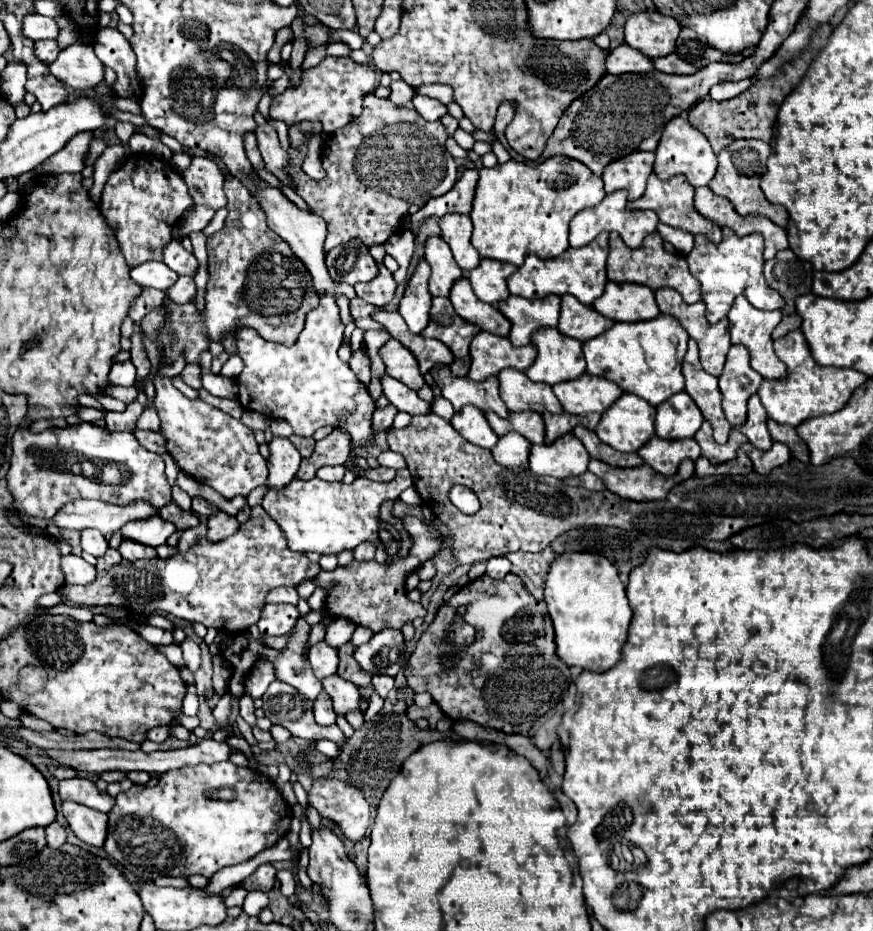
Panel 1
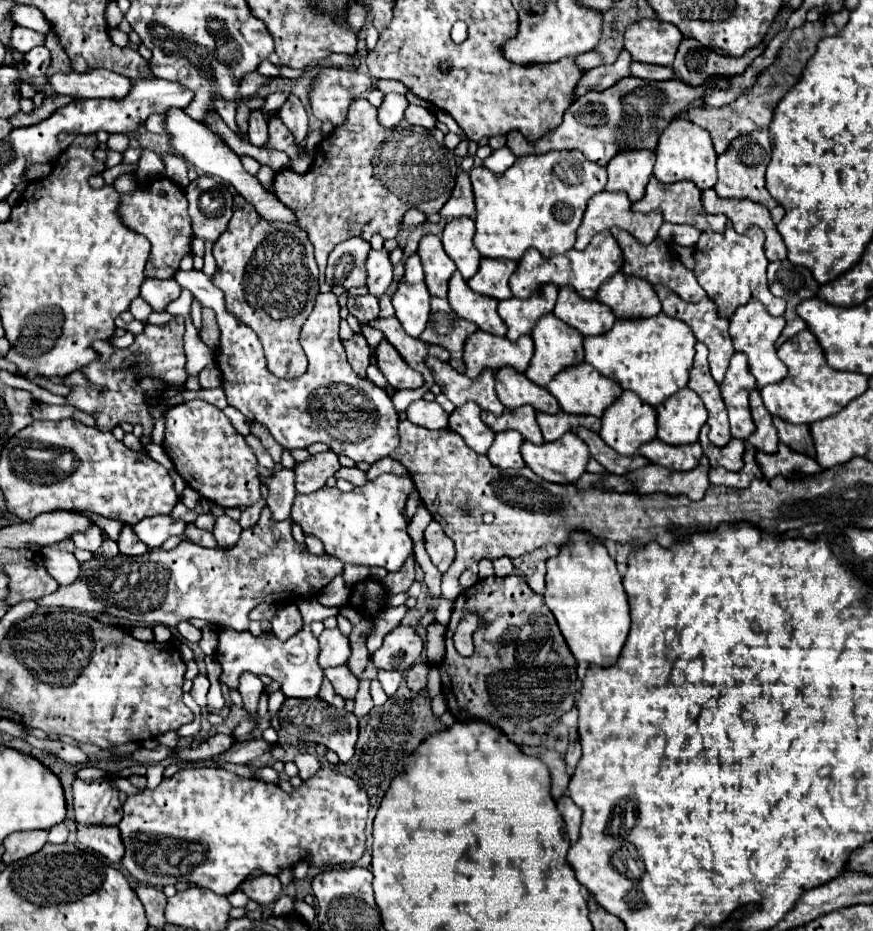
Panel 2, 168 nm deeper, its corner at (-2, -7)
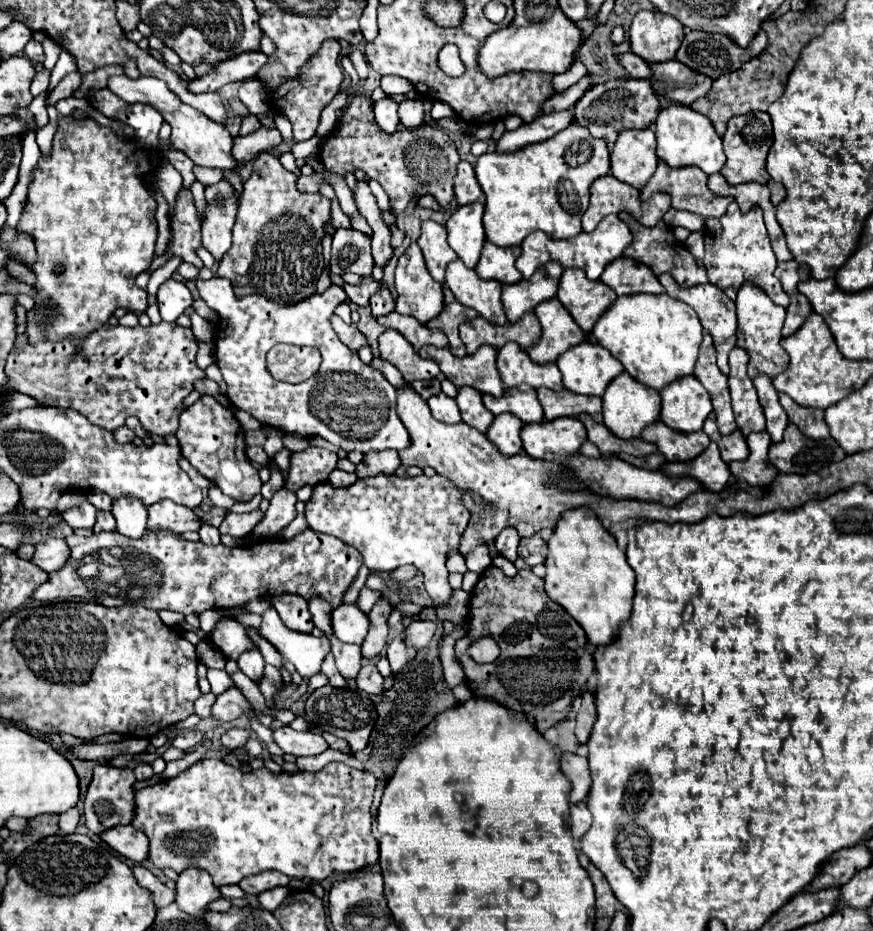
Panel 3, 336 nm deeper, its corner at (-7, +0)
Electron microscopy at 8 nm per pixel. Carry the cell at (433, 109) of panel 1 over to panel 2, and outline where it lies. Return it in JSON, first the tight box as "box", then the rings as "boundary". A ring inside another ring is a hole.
{"box":[406,105,436,129],"boundary":[[[410,105],[408,109],[406,109],[406,121],[410,123],[410,125],[420,125],[420,127],[426,127],[426,129],[432,129],[432,127],[436,127],[436,115],[430,111],[430,109],[426,109],[426,107],[418,107],[418,105]]]}

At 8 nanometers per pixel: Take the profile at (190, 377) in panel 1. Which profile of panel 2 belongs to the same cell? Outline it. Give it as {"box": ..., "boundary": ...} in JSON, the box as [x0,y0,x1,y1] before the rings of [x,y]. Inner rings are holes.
{"box":[198,363,222,389],"boundary":[[[210,363],[208,367],[204,367],[204,371],[200,371],[198,375],[200,379],[200,387],[202,389],[212,389],[212,387],[222,387],[222,375],[216,363]]]}

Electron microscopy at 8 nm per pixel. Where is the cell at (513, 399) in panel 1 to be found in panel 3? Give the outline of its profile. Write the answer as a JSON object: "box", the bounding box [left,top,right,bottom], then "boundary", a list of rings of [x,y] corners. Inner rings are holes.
{"box":[497,344,561,390],"boundary":[[[505,344],[497,356],[497,368],[501,372],[501,380],[507,388],[529,384],[533,388],[551,388],[561,390],[561,372],[557,364],[533,364],[527,352],[521,352],[517,344]]]}

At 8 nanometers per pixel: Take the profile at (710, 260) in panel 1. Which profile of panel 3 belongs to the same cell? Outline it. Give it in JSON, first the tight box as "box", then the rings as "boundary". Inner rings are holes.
{"box":[703,208,789,308],"boundary":[[[751,208],[747,214],[731,210],[721,218],[709,218],[705,222],[703,264],[707,266],[709,282],[721,288],[731,300],[735,300],[737,290],[741,288],[743,282],[753,282],[759,288],[763,288],[777,306],[785,308],[789,304],[787,292],[781,288],[781,282],[773,276],[777,268],[777,258],[771,250],[771,242],[763,224],[761,208]]]}

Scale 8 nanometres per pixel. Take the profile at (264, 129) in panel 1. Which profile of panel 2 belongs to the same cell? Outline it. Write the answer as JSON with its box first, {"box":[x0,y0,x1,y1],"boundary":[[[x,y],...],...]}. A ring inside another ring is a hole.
{"box":[248,111,268,147],"boundary":[[[252,111],[250,127],[248,127],[248,139],[256,147],[266,147],[266,143],[268,143],[268,121],[266,121],[262,111]]]}

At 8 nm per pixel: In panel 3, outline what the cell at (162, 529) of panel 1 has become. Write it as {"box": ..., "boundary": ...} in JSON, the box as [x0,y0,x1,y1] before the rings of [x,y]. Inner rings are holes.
{"box":[147,500,203,534],"boundary":[[[161,500],[149,506],[147,512],[149,512],[147,524],[151,530],[159,528],[159,530],[171,530],[183,534],[183,532],[197,532],[203,524],[201,518],[191,508],[179,506],[171,500]]]}

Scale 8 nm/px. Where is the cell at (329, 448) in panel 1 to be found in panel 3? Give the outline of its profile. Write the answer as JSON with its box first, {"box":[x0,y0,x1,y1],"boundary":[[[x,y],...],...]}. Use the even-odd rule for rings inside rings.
{"box":[285,446,337,492],"boundary":[[[309,446],[307,450],[293,452],[289,460],[289,470],[285,474],[285,488],[295,492],[307,484],[321,484],[327,480],[331,470],[335,470],[335,464],[337,454],[323,448]]]}

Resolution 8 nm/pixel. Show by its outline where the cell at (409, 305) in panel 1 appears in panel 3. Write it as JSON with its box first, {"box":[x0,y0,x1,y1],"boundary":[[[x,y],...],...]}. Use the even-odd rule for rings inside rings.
{"box":[395,242,443,324],"boundary":[[[413,242],[397,262],[395,270],[397,302],[395,310],[417,318],[421,324],[435,318],[443,308],[443,284],[433,280],[417,242]]]}

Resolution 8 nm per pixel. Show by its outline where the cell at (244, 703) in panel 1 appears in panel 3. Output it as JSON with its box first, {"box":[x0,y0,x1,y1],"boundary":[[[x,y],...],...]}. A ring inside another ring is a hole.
{"box":[237,648,265,682],"boundary":[[[253,648],[253,652],[243,652],[237,660],[239,668],[243,674],[247,674],[253,682],[259,682],[261,676],[263,676],[263,666],[265,666],[265,660],[259,652],[259,648]]]}

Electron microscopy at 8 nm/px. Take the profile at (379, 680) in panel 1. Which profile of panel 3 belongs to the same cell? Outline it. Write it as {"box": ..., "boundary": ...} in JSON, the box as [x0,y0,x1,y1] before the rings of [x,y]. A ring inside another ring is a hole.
{"box":[387,632,417,672],"boundary":[[[405,632],[395,636],[391,640],[391,644],[387,646],[387,660],[389,660],[393,672],[399,672],[409,660],[413,660],[415,654],[417,654],[417,650],[413,650],[405,644]]]}

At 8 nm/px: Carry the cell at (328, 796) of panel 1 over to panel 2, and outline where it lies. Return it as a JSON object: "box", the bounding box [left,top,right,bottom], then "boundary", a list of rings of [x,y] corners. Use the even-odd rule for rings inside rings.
{"box":[118,767,368,895],"boundary":[[[200,767],[200,769],[184,769],[184,771],[178,771],[174,777],[170,779],[164,779],[156,789],[144,789],[136,795],[130,795],[126,799],[126,803],[122,805],[124,807],[124,817],[118,825],[120,829],[120,835],[122,835],[122,843],[126,847],[126,853],[124,853],[124,859],[122,859],[122,865],[128,869],[128,873],[138,879],[140,883],[146,883],[146,885],[160,885],[160,887],[166,887],[166,885],[176,885],[180,881],[184,883],[192,883],[192,885],[198,885],[198,887],[206,887],[206,889],[212,889],[214,893],[218,895],[230,895],[232,891],[238,889],[238,885],[254,871],[254,869],[262,869],[264,873],[270,873],[270,875],[278,875],[280,869],[284,867],[294,867],[298,861],[306,859],[308,855],[312,855],[312,865],[316,867],[334,867],[334,865],[342,865],[342,863],[356,863],[366,845],[364,845],[364,829],[366,829],[366,817],[368,817],[368,797],[366,797],[366,791],[356,783],[352,781],[350,777],[330,769],[330,767],[324,767],[320,769],[316,775],[312,775],[308,781],[302,783],[300,789],[294,789],[292,795],[288,795],[286,791],[282,791],[278,785],[272,785],[272,783],[264,783],[262,779],[244,779],[244,777],[238,777],[234,775],[232,771],[226,771],[222,767]]]}

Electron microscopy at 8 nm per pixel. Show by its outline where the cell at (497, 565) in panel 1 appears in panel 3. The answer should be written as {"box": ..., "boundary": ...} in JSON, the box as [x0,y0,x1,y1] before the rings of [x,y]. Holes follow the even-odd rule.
{"box":[495,526,519,560],"boundary":[[[509,526],[509,528],[505,528],[497,538],[495,538],[495,546],[497,546],[497,550],[505,556],[505,558],[509,558],[509,560],[517,560],[517,546],[519,546],[519,534],[517,534],[517,530],[513,528],[513,526]]]}

